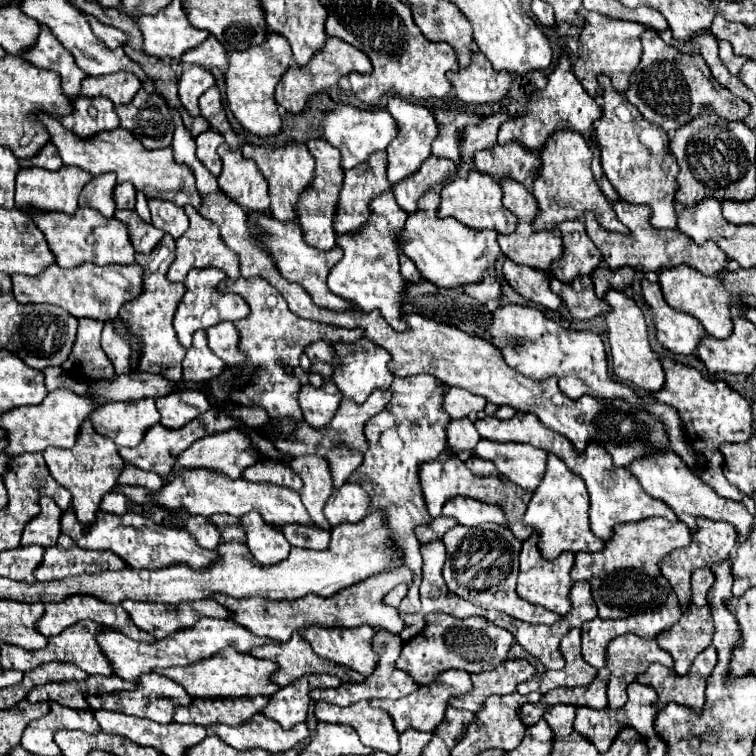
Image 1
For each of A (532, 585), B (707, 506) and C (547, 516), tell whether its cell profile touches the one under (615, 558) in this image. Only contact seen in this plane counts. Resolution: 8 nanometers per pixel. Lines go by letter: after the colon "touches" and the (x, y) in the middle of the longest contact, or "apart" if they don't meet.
A: touches (571, 569)
B: touches (684, 523)
C: touches (591, 552)

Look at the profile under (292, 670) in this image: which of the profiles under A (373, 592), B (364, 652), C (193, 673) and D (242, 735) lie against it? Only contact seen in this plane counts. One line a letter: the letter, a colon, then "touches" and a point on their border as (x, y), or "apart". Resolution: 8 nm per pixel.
A: touches (289, 636)
B: touches (328, 659)
C: touches (273, 672)
D: apart

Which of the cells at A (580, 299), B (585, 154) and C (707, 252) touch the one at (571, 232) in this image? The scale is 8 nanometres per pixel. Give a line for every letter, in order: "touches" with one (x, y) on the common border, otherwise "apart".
A: touches (569, 280)
B: touches (567, 219)
C: touches (591, 240)

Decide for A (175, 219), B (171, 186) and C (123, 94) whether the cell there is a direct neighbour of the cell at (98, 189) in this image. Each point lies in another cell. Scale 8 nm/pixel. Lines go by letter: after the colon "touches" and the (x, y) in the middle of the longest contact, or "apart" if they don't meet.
A: apart
B: touches (106, 173)
C: apart

